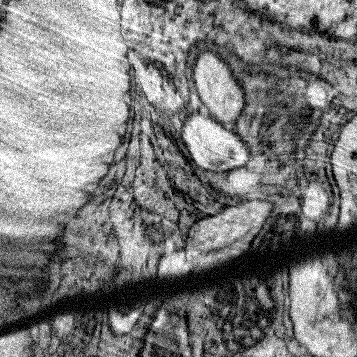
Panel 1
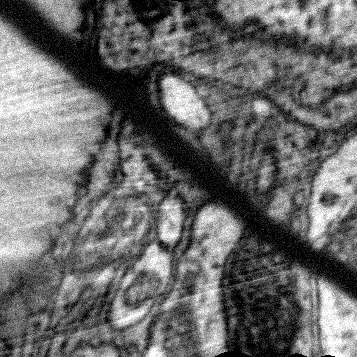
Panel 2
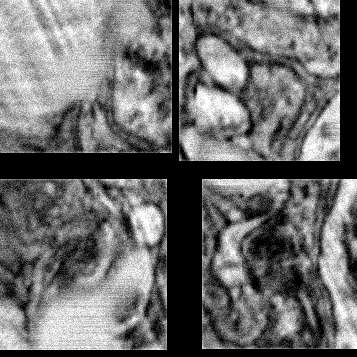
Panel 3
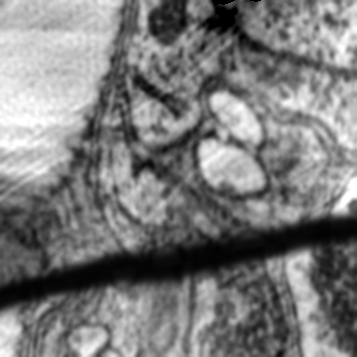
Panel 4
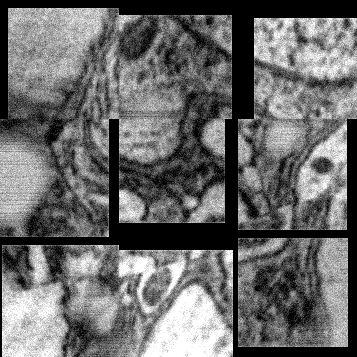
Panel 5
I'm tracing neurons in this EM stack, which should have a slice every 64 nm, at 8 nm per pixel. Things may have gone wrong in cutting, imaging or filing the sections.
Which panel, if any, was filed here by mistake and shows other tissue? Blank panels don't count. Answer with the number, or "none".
none

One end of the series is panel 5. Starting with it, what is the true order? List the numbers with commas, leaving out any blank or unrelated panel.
5, 3, 4, 1, 2

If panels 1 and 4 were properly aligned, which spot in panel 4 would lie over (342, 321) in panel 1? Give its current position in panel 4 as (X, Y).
(346, 353)

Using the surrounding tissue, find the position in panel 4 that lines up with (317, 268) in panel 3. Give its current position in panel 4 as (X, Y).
(285, 267)

